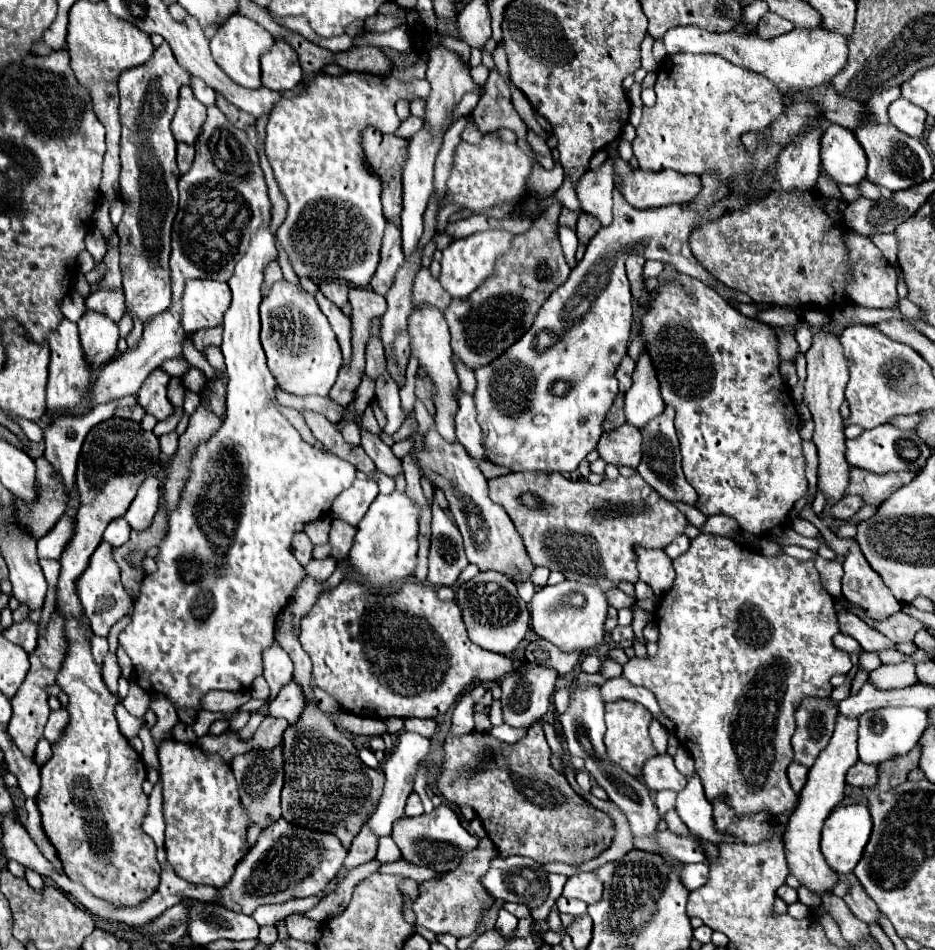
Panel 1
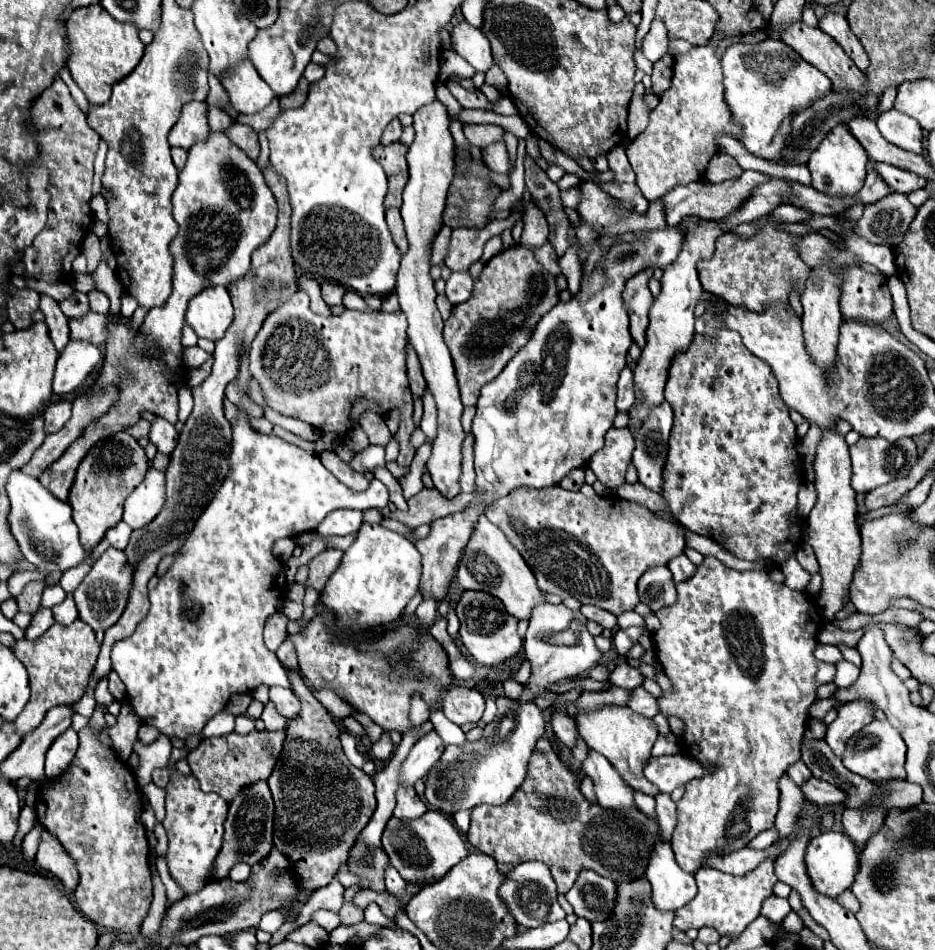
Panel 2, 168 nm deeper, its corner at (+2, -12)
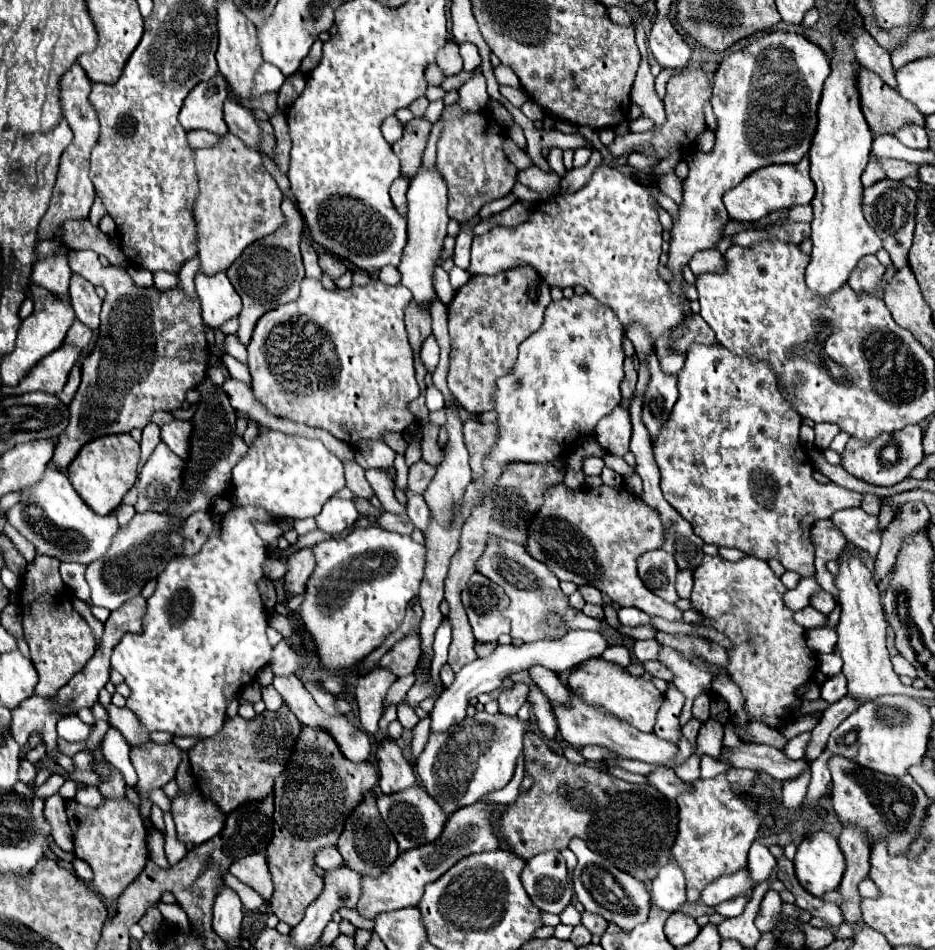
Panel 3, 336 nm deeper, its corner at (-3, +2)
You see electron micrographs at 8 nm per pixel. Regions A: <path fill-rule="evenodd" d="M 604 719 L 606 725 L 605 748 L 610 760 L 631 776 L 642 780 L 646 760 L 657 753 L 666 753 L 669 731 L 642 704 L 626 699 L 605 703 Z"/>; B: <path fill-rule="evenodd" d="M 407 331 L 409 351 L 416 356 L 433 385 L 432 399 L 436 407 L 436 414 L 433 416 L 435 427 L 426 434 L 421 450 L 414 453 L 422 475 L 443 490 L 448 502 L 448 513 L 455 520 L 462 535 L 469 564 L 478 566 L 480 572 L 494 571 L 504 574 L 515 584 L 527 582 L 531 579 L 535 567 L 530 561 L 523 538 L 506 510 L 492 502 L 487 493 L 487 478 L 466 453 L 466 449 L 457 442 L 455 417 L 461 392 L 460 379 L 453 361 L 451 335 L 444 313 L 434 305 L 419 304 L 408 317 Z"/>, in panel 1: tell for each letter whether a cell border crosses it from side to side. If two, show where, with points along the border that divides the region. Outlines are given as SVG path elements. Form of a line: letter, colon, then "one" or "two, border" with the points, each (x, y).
A: two, border (654, 718), (648, 726), (648, 734), (657, 752)
B: two, border (435, 427), (440, 436), (449, 442), (456, 442)

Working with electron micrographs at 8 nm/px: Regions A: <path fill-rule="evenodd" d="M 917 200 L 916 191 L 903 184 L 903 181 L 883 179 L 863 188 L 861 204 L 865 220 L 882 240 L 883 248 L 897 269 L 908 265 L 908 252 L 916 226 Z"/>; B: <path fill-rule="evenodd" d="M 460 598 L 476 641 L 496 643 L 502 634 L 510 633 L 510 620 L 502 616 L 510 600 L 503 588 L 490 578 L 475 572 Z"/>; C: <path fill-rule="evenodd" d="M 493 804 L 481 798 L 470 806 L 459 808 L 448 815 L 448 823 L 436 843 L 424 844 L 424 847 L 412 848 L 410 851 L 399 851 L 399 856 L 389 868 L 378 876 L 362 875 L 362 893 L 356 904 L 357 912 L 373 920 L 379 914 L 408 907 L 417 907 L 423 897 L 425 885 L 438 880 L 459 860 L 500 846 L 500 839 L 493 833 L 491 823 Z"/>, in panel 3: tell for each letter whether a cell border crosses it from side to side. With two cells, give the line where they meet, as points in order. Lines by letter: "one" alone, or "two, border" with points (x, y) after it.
A: one
B: one
C: one

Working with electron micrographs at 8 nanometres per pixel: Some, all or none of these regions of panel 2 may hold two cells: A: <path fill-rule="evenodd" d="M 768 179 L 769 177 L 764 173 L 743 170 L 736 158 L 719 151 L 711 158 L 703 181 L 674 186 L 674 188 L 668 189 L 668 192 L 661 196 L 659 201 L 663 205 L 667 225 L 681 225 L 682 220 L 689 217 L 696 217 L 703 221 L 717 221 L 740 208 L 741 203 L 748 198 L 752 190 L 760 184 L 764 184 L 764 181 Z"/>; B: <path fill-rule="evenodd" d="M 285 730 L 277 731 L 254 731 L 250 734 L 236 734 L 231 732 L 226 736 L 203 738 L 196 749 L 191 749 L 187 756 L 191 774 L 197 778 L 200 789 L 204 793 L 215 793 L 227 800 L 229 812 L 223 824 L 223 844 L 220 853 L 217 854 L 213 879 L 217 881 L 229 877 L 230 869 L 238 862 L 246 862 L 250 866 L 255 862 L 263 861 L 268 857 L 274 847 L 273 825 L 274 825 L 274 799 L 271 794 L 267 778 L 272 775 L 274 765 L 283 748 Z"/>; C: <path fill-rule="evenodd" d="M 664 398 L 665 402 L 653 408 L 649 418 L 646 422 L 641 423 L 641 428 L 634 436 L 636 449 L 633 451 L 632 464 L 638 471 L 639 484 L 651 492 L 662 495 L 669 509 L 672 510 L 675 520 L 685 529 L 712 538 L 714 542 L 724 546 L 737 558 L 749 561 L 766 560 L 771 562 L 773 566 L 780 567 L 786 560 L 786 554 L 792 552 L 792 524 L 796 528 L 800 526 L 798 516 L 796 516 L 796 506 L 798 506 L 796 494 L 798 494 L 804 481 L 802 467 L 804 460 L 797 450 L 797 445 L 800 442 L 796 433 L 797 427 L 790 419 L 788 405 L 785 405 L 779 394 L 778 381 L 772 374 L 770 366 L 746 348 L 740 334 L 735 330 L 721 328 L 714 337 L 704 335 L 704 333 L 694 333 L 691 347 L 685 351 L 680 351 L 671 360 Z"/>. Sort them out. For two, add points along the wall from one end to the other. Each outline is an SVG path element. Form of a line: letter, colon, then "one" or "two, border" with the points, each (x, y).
A: two, border (745, 171), (733, 180), (728, 179), (717, 183), (704, 180)
B: two, border (266, 779), (260, 778), (251, 784), (245, 785), (229, 803)
C: two, border (665, 401), (672, 410), (673, 423), (668, 435), (661, 494)

